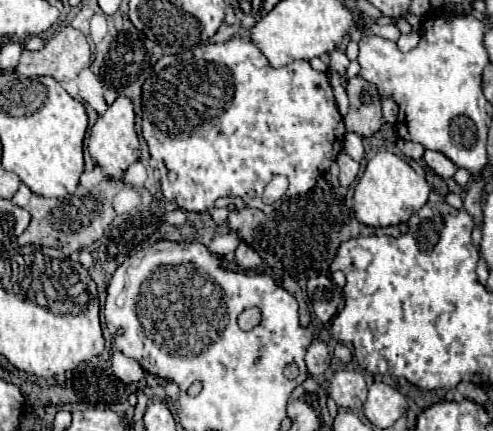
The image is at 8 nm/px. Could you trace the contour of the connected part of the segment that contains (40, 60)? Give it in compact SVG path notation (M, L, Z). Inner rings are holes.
M66 26L60 32L56 32L42 50L38 52L24 50L18 74L26 78L52 76L54 80L64 84L76 78L88 66L90 46L86 36L80 30Z

